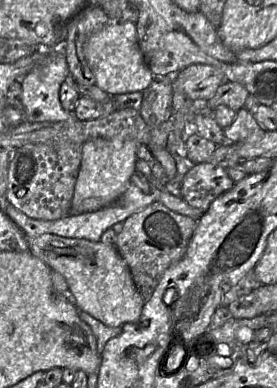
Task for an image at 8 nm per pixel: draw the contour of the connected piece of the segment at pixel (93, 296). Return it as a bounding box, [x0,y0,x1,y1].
[27,233,145,327]

